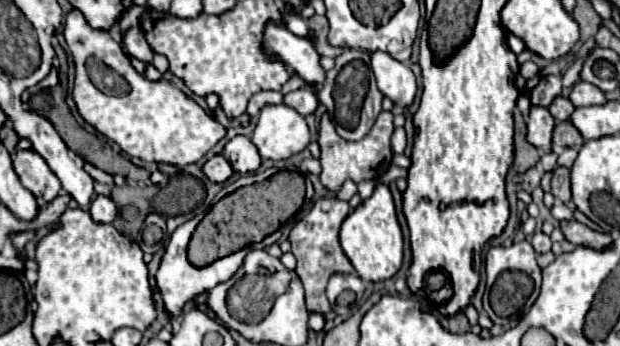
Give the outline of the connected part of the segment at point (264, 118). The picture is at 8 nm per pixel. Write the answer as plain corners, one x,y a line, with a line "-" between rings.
285,103
261,109
253,139
263,159
289,159
309,145
305,119

